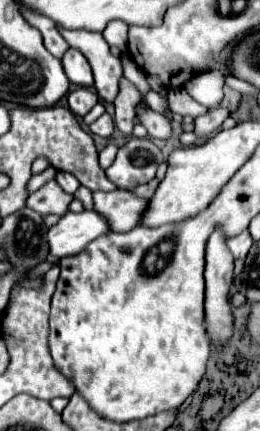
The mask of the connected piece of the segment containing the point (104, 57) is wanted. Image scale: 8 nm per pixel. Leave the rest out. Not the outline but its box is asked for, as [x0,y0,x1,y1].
[58,27,122,103]

